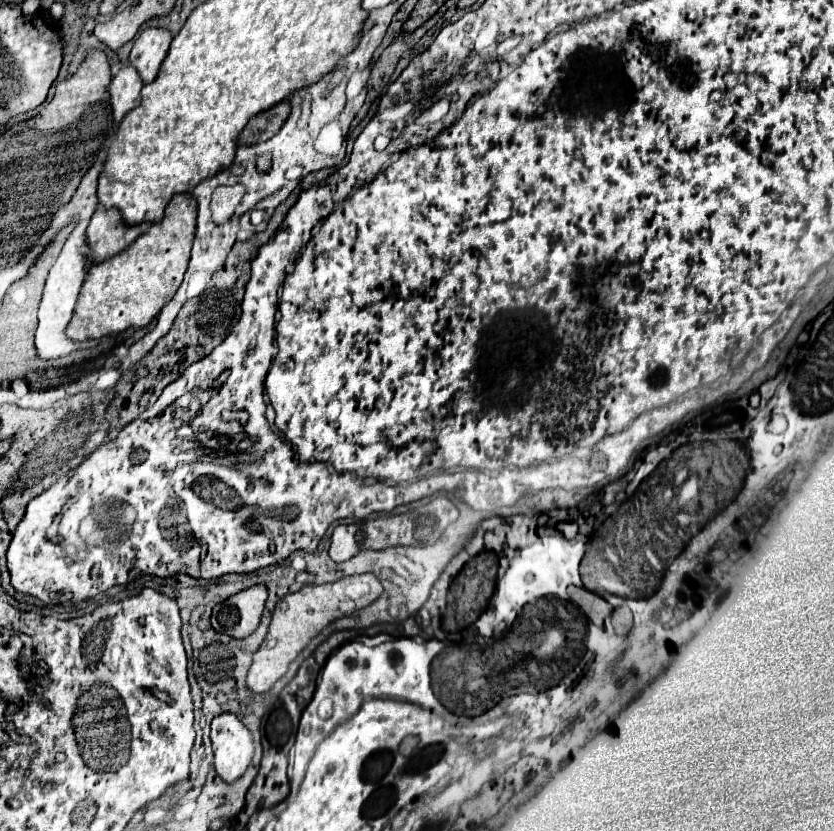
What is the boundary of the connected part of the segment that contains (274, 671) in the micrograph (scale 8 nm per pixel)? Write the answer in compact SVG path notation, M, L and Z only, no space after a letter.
M359 574L359 576L347 576L347 578L341 578L337 582L321 584L321 586L307 584L301 590L281 598L273 610L267 638L265 638L263 646L257 650L257 654L253 656L253 664L251 664L249 676L247 676L249 690L259 692L259 694L267 692L287 672L289 664L299 656L299 652L323 628L327 628L333 620L343 616L339 610L341 602L353 600L357 604L357 608L365 608L371 602L375 602L381 594L383 594L383 584L375 574Z

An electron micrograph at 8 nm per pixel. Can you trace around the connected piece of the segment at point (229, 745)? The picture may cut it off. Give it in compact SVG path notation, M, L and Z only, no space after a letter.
M219 714L211 722L217 774L231 784L241 778L253 758L253 736L235 714Z

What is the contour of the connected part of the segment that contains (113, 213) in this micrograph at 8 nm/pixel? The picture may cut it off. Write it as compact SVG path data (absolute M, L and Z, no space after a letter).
M97 208L91 218L89 232L87 232L89 248L93 252L91 258L95 262L101 262L107 256L119 254L141 232L143 232L143 226L125 224L125 220L117 208Z

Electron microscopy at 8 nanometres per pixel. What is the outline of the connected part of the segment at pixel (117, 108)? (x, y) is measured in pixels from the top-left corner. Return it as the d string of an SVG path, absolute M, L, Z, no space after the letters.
M133 66L121 68L121 72L111 80L109 96L111 96L115 124L119 124L121 116L125 116L129 110L137 108L141 100L141 88L143 82L141 78L137 78L137 70Z

